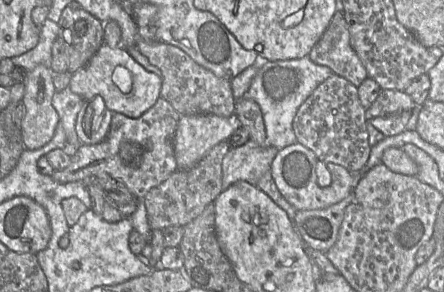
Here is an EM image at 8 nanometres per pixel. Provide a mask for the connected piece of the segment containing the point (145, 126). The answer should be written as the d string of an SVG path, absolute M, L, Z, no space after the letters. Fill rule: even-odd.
M159 97L156 103L138 118L130 118L124 114L113 112L107 137L100 143L81 144L78 148L72 149L73 156L69 166L60 171L54 171L51 176L60 184L81 181L87 187L87 181L91 177L97 174L107 174L125 183L138 199L144 199L149 190L160 185L178 170L174 154L174 136L180 116L163 97Z

